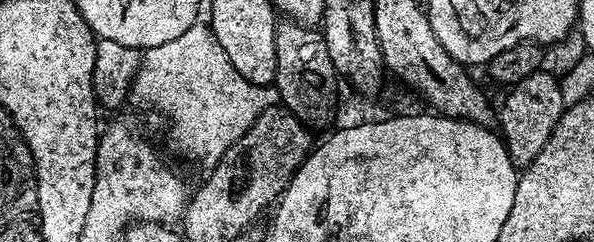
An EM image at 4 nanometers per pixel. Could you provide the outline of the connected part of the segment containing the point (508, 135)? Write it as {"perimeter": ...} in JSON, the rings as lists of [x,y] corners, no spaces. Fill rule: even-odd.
{"perimeter":[[[541,71],[534,75],[526,75],[522,83],[511,86],[504,102],[498,105],[498,121],[503,143],[508,148],[508,154],[517,170],[524,170],[527,165],[534,163],[538,151],[546,147],[558,119],[564,114],[565,104],[562,99],[560,77],[557,74]],[[504,132],[504,133],[503,133]]]}

